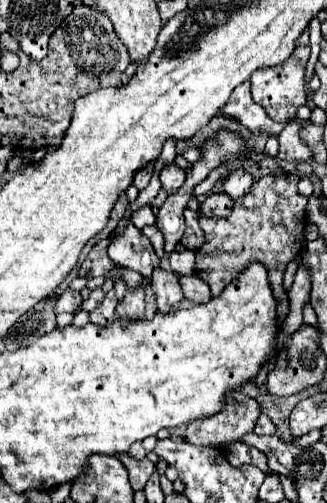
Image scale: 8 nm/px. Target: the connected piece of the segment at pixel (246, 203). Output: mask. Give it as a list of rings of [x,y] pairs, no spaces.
[[[267,174],[261,176],[249,194],[235,200],[233,212],[227,218],[201,216],[199,224],[205,232],[205,244],[195,252],[195,274],[211,286],[213,296],[251,262],[261,262],[269,270],[269,280],[279,298],[279,320],[287,316],[289,302],[283,288],[283,272],[289,260],[293,260],[305,248],[305,206],[307,198],[297,192],[297,174]]]

